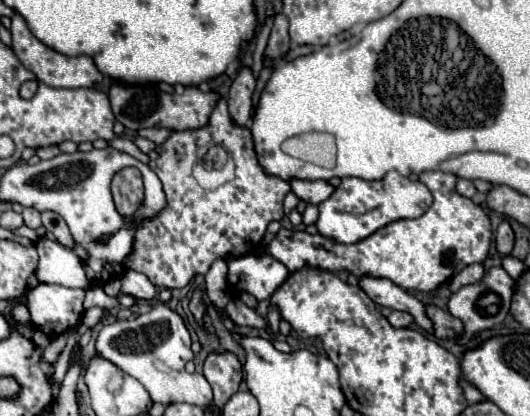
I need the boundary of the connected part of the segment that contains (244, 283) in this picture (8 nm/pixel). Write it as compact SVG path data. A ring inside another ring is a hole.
M270 253L262 257L246 255L228 261L228 287L232 291L246 291L256 299L270 299L270 295L288 279L290 271Z

